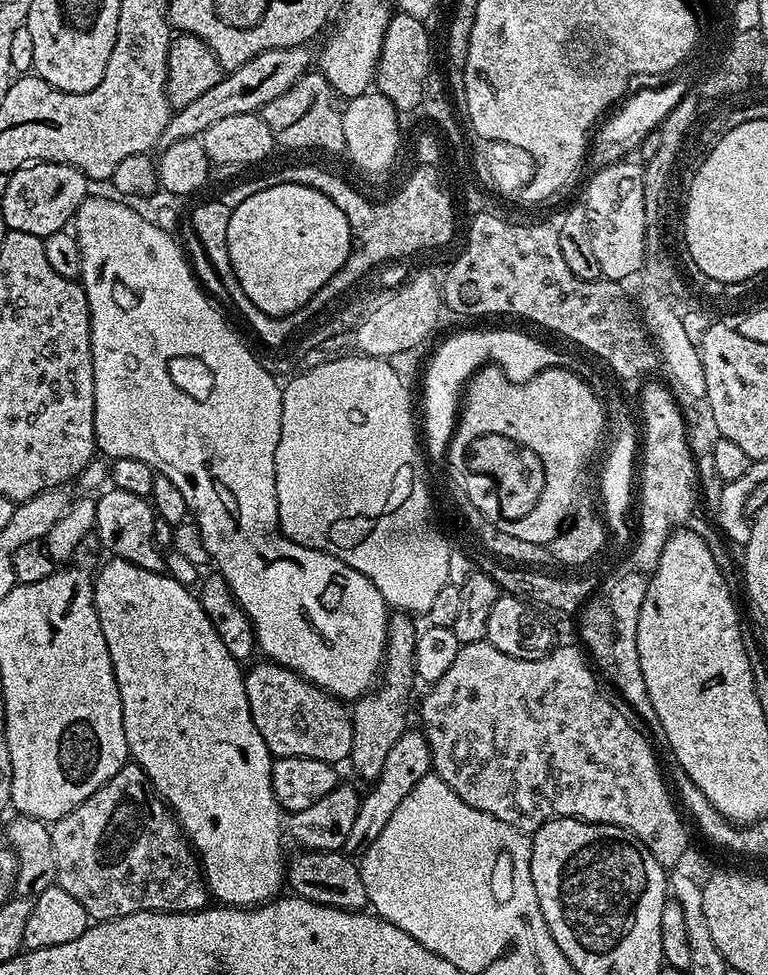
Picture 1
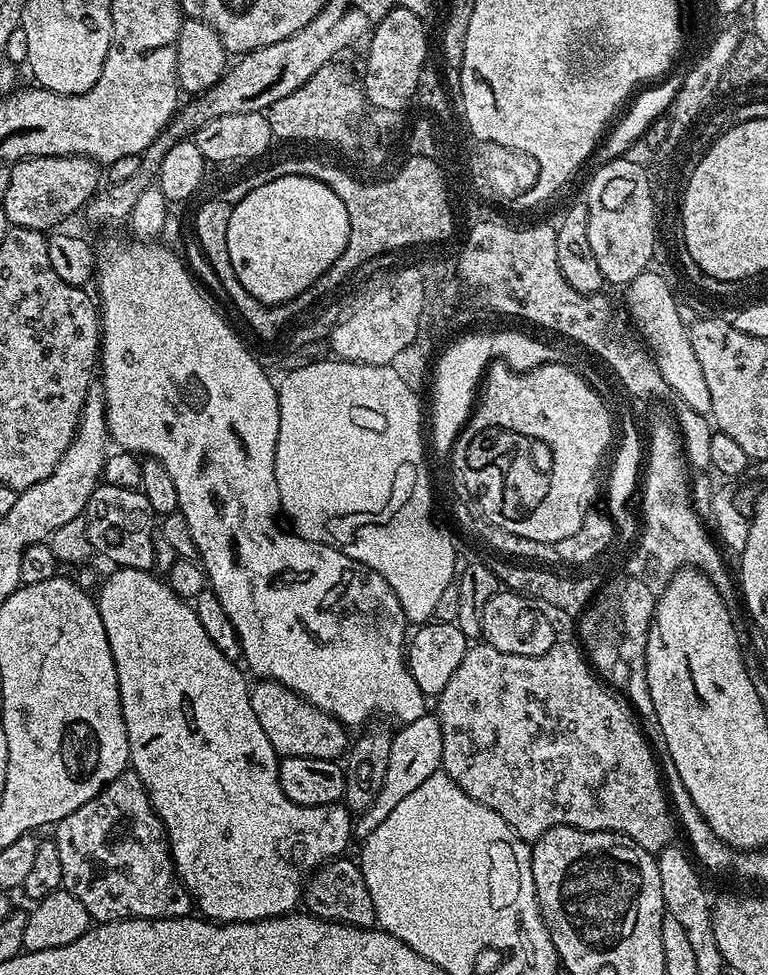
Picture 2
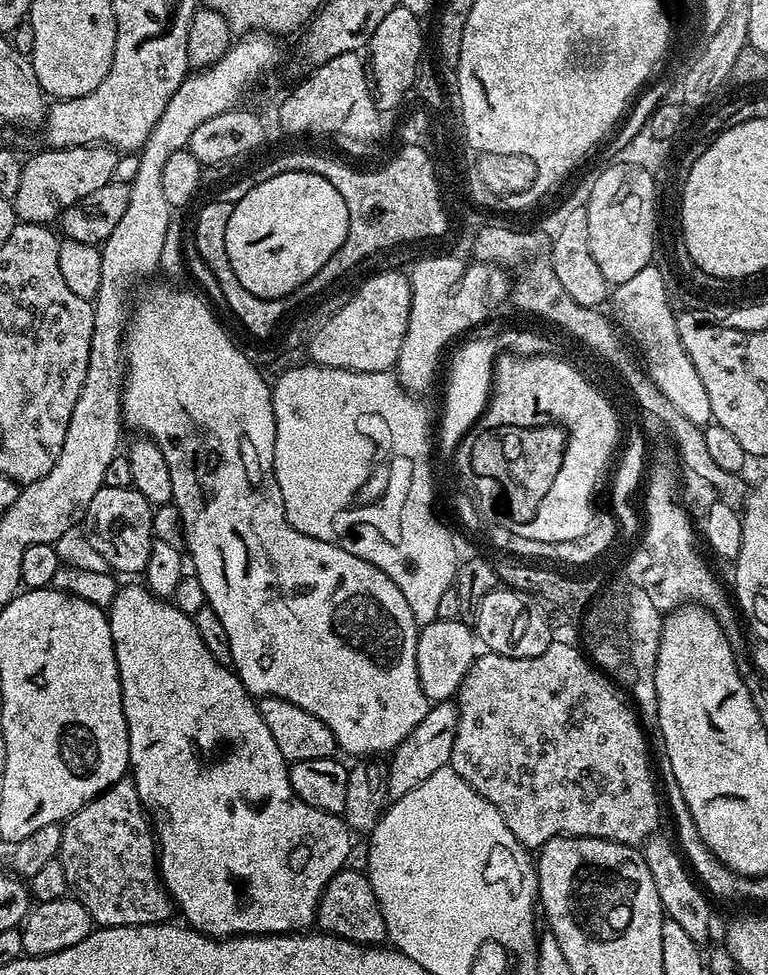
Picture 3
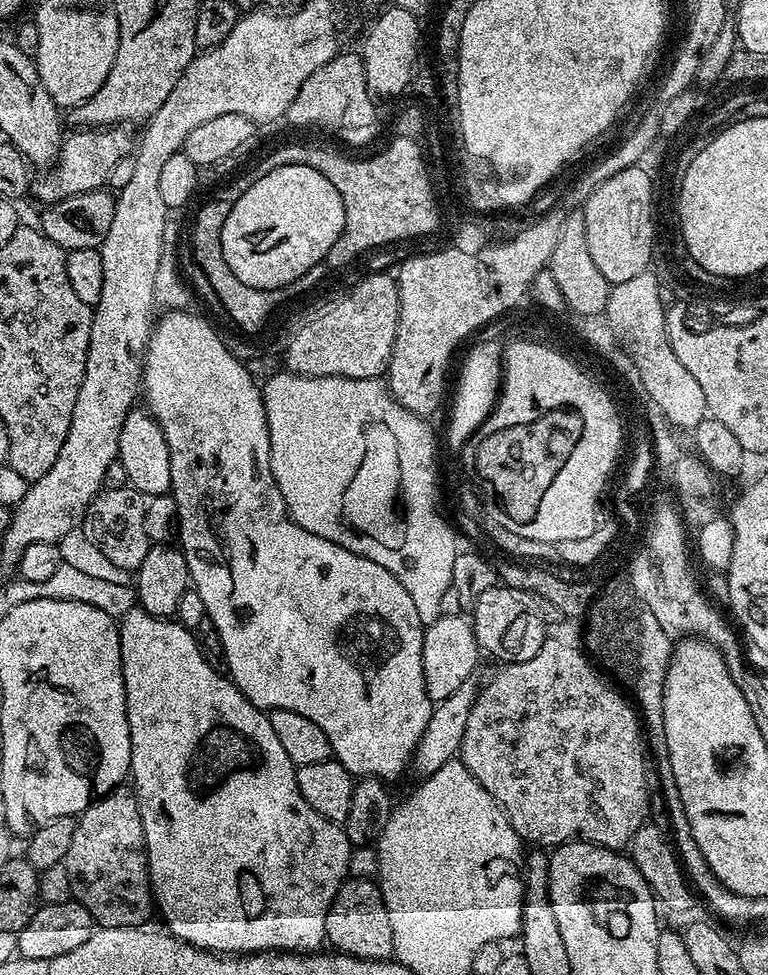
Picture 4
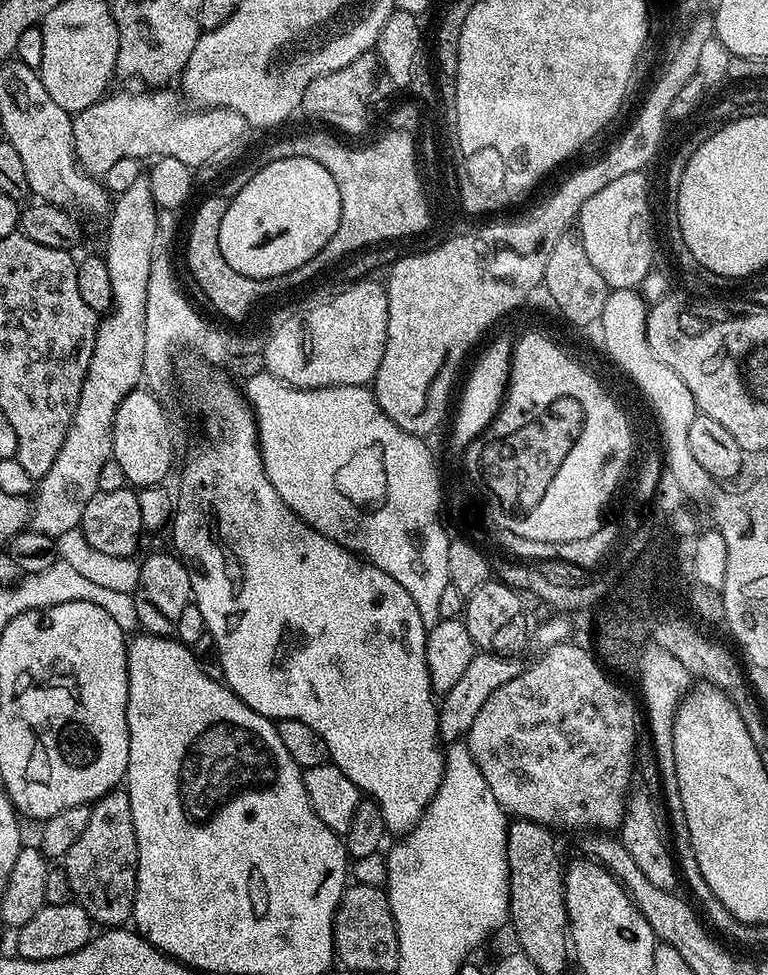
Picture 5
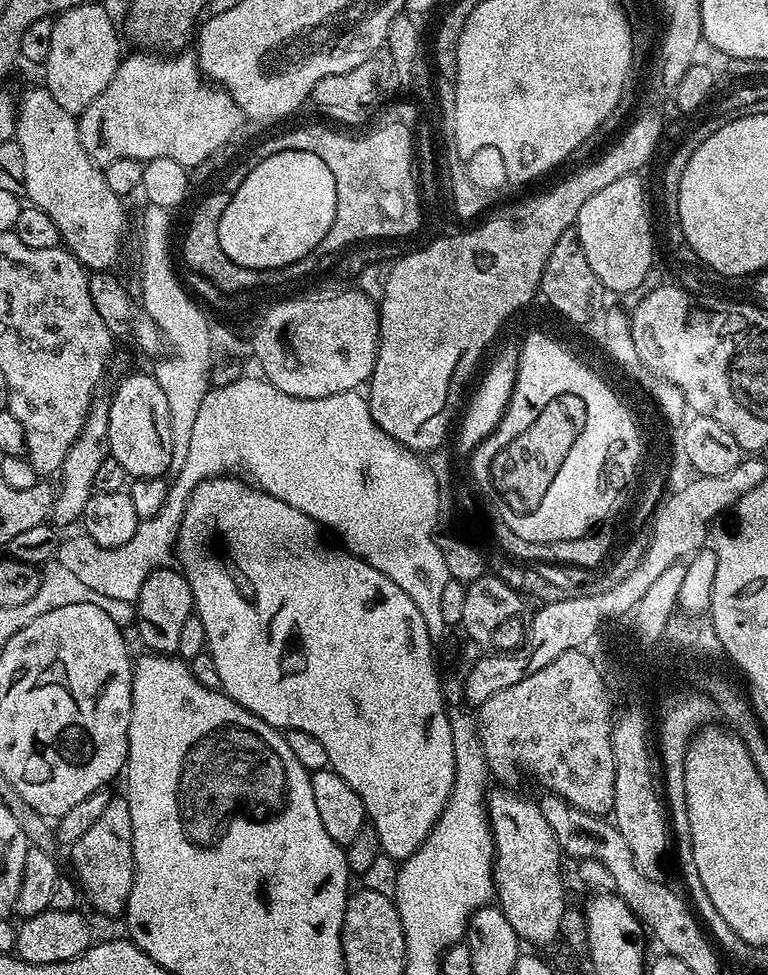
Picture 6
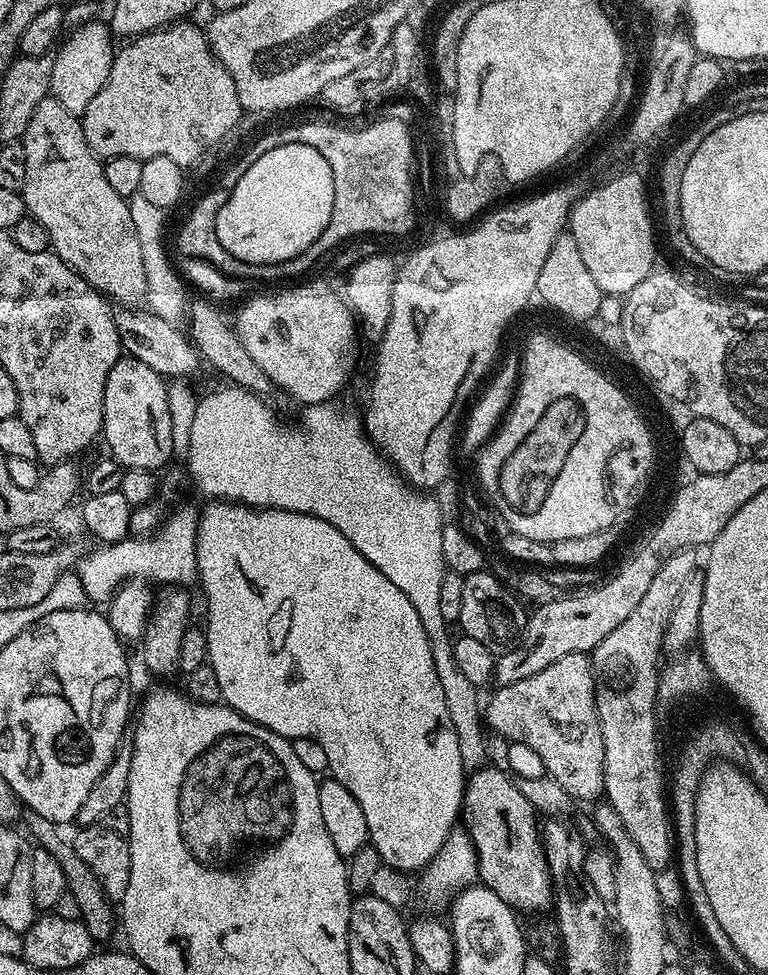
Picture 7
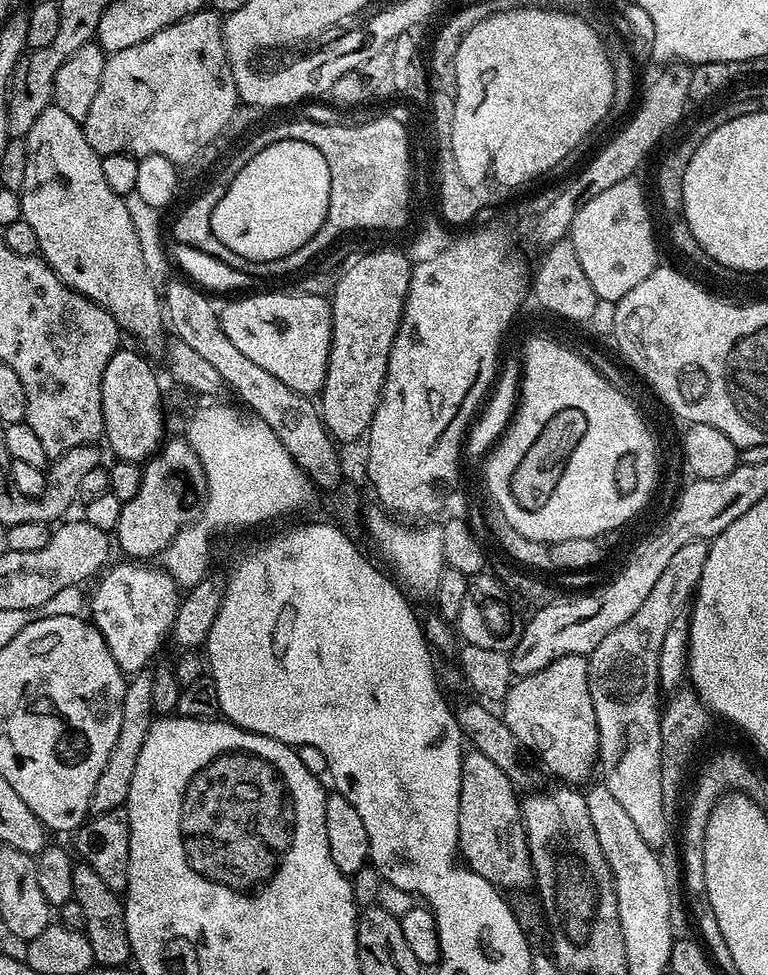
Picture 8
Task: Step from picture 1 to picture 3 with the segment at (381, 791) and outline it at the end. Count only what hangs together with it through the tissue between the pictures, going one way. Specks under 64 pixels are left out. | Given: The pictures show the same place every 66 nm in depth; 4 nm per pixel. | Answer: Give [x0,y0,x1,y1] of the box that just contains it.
[388,699,458,801]

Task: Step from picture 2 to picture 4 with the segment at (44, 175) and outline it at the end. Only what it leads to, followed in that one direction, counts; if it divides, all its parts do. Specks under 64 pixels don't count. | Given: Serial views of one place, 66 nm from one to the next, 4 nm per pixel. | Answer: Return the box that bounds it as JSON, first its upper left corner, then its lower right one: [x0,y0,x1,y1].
[30,126,134,206]

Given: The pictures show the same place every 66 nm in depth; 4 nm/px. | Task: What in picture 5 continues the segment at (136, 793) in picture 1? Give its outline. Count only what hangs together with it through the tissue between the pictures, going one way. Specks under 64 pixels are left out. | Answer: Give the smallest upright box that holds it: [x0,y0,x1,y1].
[62,790,138,928]

